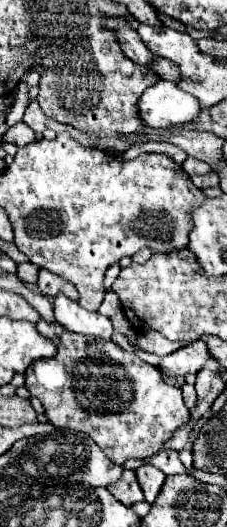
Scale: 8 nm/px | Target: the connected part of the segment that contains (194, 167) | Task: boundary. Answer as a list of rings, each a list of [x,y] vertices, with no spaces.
[[[187,157],[187,161],[185,161],[181,167],[183,167],[183,171],[185,171],[189,177],[193,177],[193,175],[205,175],[205,173],[211,171],[211,167],[209,167],[207,163],[203,163],[203,161],[195,159],[195,157]]]

